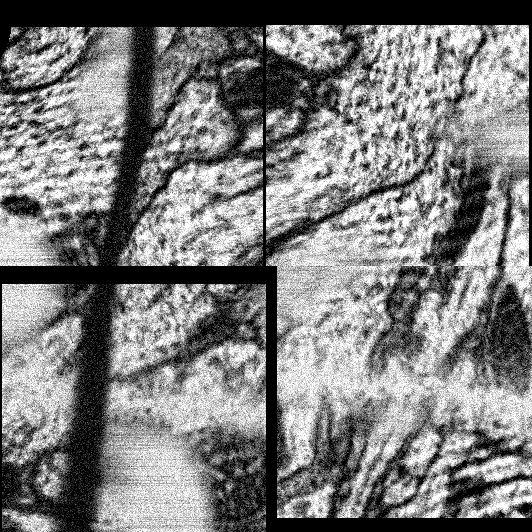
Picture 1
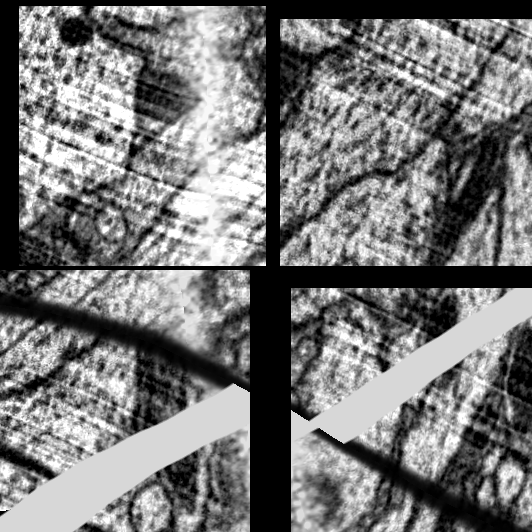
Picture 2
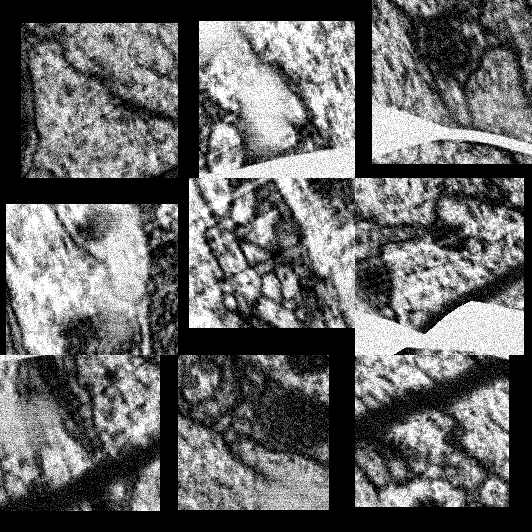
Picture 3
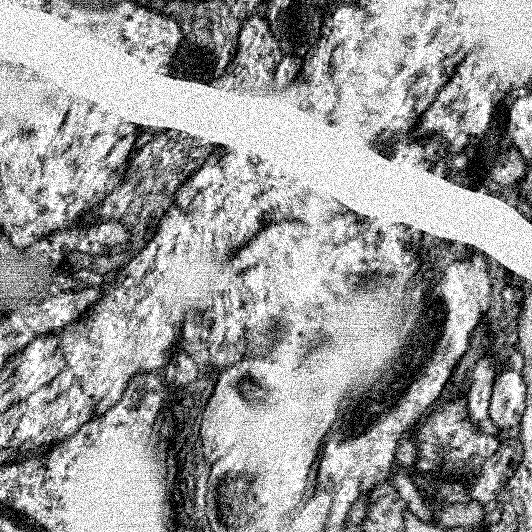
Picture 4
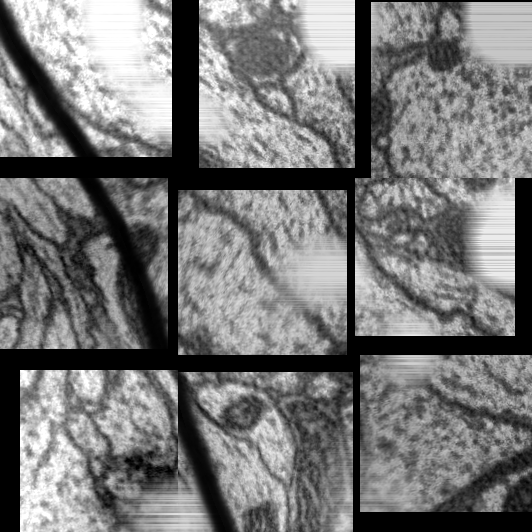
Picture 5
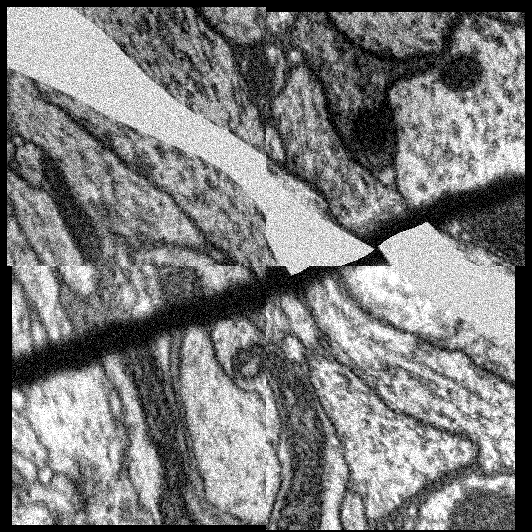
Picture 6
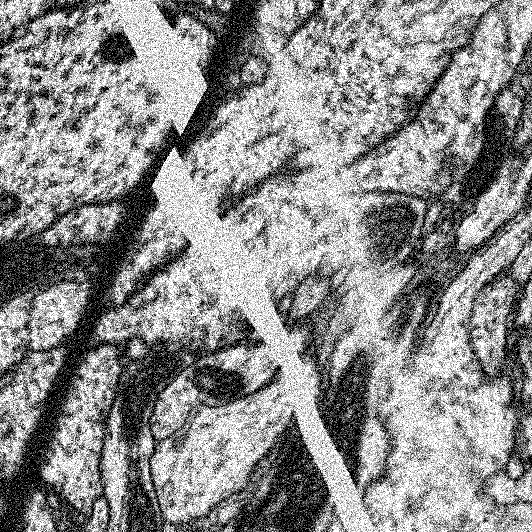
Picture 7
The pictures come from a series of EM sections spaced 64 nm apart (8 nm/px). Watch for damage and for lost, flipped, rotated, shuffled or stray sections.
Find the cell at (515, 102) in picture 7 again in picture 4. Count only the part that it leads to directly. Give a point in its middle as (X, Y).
(525, 115)

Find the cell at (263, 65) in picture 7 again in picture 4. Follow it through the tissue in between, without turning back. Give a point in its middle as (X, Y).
(286, 71)

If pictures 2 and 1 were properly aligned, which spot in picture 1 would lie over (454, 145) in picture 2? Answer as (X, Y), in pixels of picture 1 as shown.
(451, 150)

